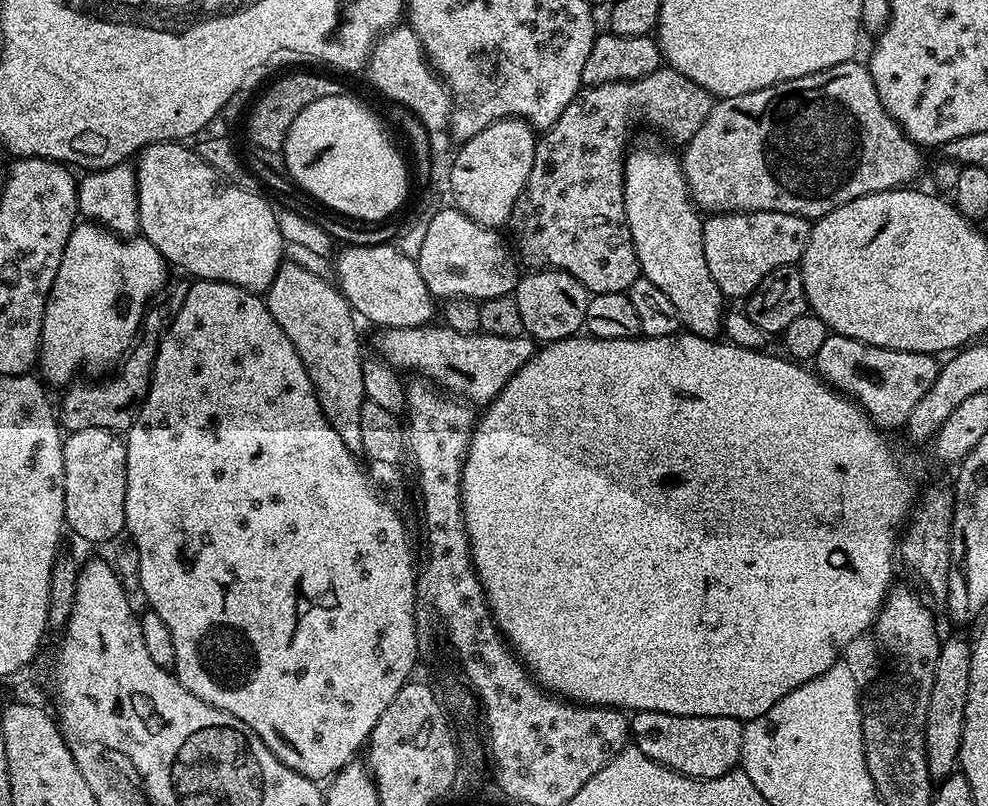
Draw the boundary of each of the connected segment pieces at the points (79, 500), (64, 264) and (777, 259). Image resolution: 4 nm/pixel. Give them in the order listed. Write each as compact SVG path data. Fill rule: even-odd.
M82 429L64 436L64 518L75 535L86 538L93 545L118 535L124 528L127 453L125 441L110 429Z
M95 222L77 223L44 306L38 353L43 379L49 385L64 386L83 364L119 361L133 343L145 309L169 276L169 265L153 244L140 238L121 238Z
M721 212L704 220L704 253L706 266L710 266L710 278L726 298L746 298L774 270L795 265L806 250L810 224L805 217L781 212Z

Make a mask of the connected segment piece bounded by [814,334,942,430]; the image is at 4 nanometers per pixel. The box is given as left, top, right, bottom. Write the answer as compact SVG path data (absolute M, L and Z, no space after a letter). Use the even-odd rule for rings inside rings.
M829 334L826 342L822 342L814 361L815 371L820 379L836 391L843 392L849 400L856 401L869 416L875 419L876 427L881 430L896 428L899 424L900 427L907 425L910 410L914 410L914 406L922 402L922 396L930 390L930 386L938 378L941 367L941 361L935 355L927 352L903 352L902 350L879 348L849 336L835 334Z

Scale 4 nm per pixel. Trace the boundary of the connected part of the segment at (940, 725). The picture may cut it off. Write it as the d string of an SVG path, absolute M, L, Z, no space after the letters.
M952 636L940 645L934 670L934 686L928 699L928 713L924 723L924 749L928 755L928 772L933 778L951 776L957 771L962 746L962 730L966 714L966 694L970 690L970 660L972 644L960 636Z

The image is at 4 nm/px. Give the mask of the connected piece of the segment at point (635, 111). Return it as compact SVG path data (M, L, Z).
M667 66L657 68L654 74L646 74L641 80L593 84L577 92L570 106L558 114L558 122L554 122L554 126L546 129L536 141L530 178L526 178L526 186L514 202L510 221L512 240L516 243L515 255L520 255L529 264L529 269L570 274L589 293L627 293L628 287L641 275L624 213L624 157L629 147L628 127L635 120L644 119L656 128L664 128L670 139L687 142L698 134L698 126L706 122L713 103L714 97L702 86Z

